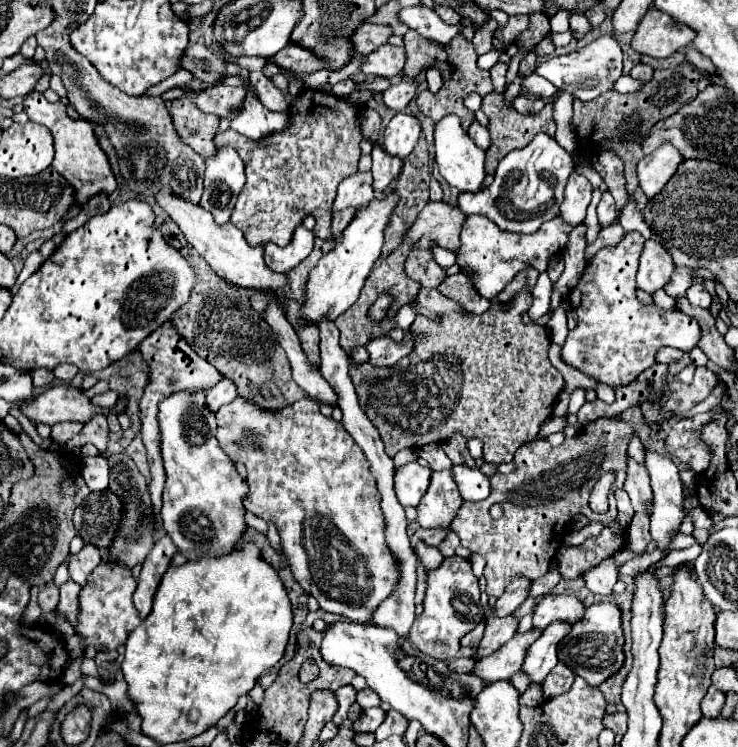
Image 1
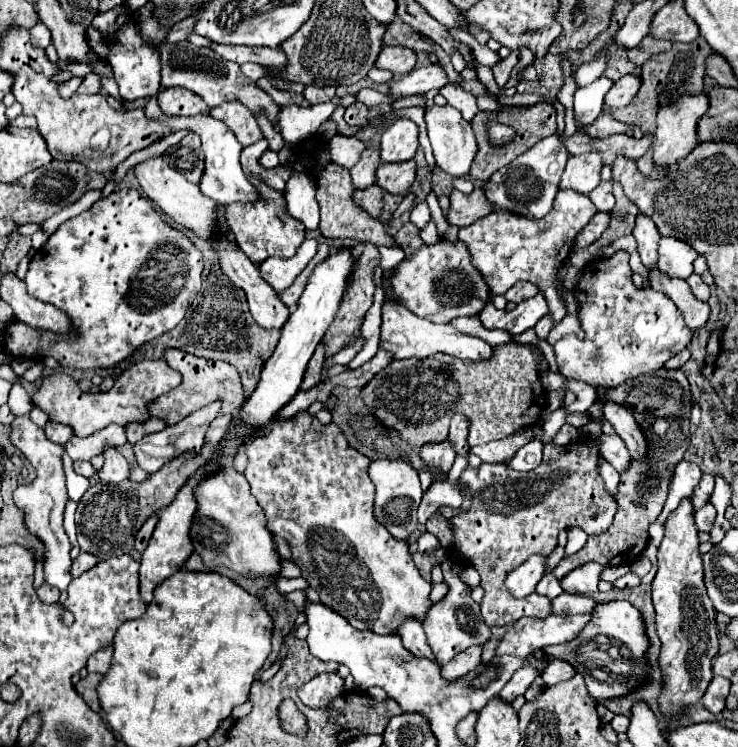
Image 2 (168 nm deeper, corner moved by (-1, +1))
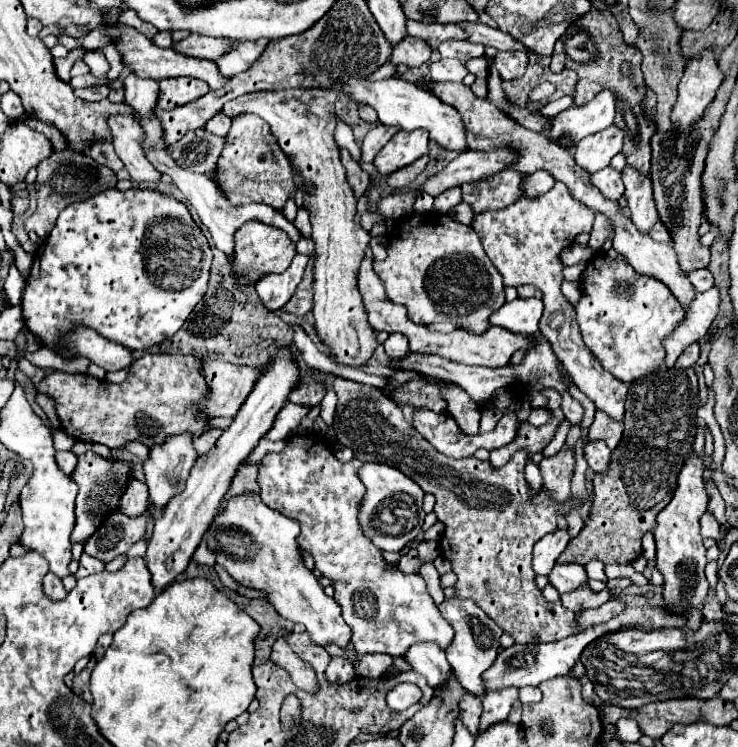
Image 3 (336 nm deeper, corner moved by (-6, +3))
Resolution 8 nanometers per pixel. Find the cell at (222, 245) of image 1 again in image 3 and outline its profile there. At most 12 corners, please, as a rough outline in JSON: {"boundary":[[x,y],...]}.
{"boundary":[[130,115],[110,117],[112,145],[132,181],[160,183],[144,151],[144,129]]}

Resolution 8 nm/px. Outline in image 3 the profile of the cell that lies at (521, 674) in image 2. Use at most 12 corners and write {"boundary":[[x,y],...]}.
{"boundary":[[508,687],[484,695],[480,731],[506,721],[518,701],[518,689]]}

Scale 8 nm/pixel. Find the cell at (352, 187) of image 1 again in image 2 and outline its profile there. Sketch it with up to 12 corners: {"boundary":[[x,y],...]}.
{"boundary":[[367,147],[351,167],[355,189],[375,183],[379,147]]}

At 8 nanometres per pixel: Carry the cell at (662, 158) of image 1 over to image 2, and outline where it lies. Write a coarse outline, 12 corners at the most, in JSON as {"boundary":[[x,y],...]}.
{"boundary":[[709,95],[677,97],[657,113],[655,165],[671,165],[697,145]]}

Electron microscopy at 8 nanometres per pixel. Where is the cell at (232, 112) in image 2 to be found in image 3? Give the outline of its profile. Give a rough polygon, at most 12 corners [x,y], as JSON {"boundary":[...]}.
{"boundary":[[236,115],[218,159],[236,205],[282,209],[292,167],[258,115]]}

